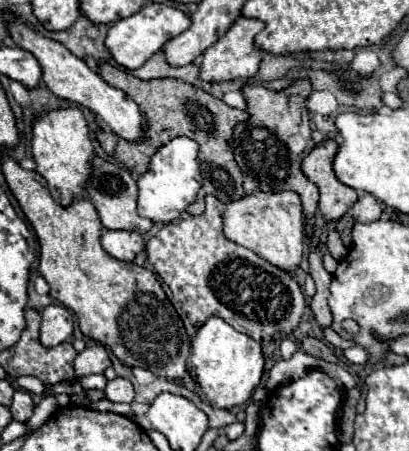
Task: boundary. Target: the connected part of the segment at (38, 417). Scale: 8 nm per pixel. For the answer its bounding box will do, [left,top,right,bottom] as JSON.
[28,396,58,433]

